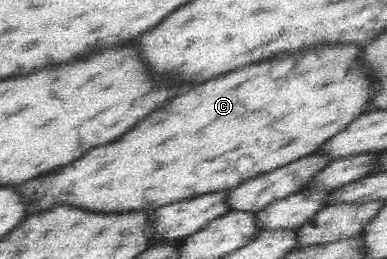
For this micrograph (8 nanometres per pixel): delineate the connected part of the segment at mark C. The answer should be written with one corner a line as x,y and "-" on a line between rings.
325,45
325,47
307,49
307,51
297,51
293,55
283,53
279,59
273,59
273,61
241,67
241,69
237,69
233,73
227,73
223,77
217,77
217,79
213,79
209,83
197,85
191,91
187,91
185,95
173,97
173,101
165,103
161,109
155,109
153,113
147,113
145,119
141,119
141,123
131,127
129,133
125,133
125,137
119,137
111,145
97,145
97,149
91,149
81,159
77,159
77,161
73,161
73,163
69,163
65,167
53,169
45,177
25,181
21,185
21,197
25,197
25,215
41,213
41,209
53,209
53,205
77,205
77,209
89,209
89,213
137,213
137,209
141,209
141,211
159,209
161,205
169,205
169,201
189,201
189,197
201,197
201,193
217,193
217,189
225,191
235,189
240,183
248,179
262,176
279,166
283,167
288,163
311,155
323,141
333,137
345,125
349,125
355,117
359,117
363,113
363,107
365,107
369,97
371,97
371,85
369,85
367,75
357,67
357,47
341,47
341,45
327,47

